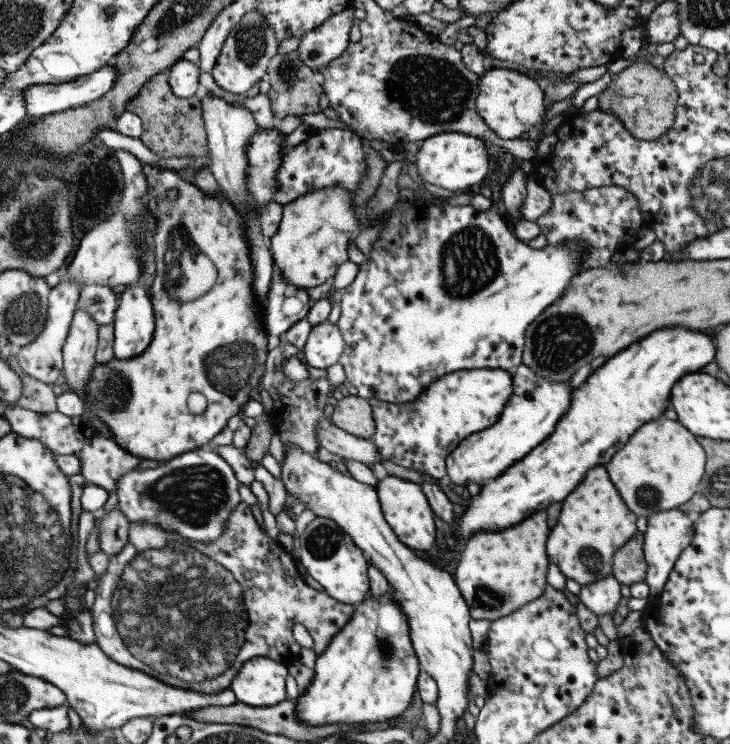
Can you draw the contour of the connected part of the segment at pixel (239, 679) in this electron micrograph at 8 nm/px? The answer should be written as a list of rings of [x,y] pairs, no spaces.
[[[253,657],[243,661],[241,668],[231,680],[229,690],[233,690],[235,698],[239,703],[252,707],[273,706],[282,700],[285,700],[285,677],[287,676],[286,667],[267,657]]]

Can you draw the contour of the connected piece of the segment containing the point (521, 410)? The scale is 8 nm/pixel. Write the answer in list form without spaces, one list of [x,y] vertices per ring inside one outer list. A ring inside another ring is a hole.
[[[522,362],[510,370],[512,391],[507,404],[499,413],[499,420],[481,432],[466,436],[446,457],[446,476],[457,486],[473,480],[481,486],[486,480],[499,476],[511,463],[521,460],[532,448],[541,444],[555,423],[566,414],[574,392],[567,381],[553,382],[537,376]]]

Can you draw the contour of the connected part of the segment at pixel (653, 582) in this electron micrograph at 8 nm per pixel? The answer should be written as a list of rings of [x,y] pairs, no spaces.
[[[676,508],[655,512],[646,518],[646,530],[642,533],[642,552],[646,563],[644,584],[648,587],[650,598],[659,595],[671,573],[675,560],[691,542],[692,524],[692,516]]]

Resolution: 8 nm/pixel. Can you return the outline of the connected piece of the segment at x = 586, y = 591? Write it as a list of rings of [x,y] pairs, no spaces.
[[[609,574],[595,580],[593,584],[581,585],[578,598],[596,616],[613,616],[620,596],[620,584]]]

